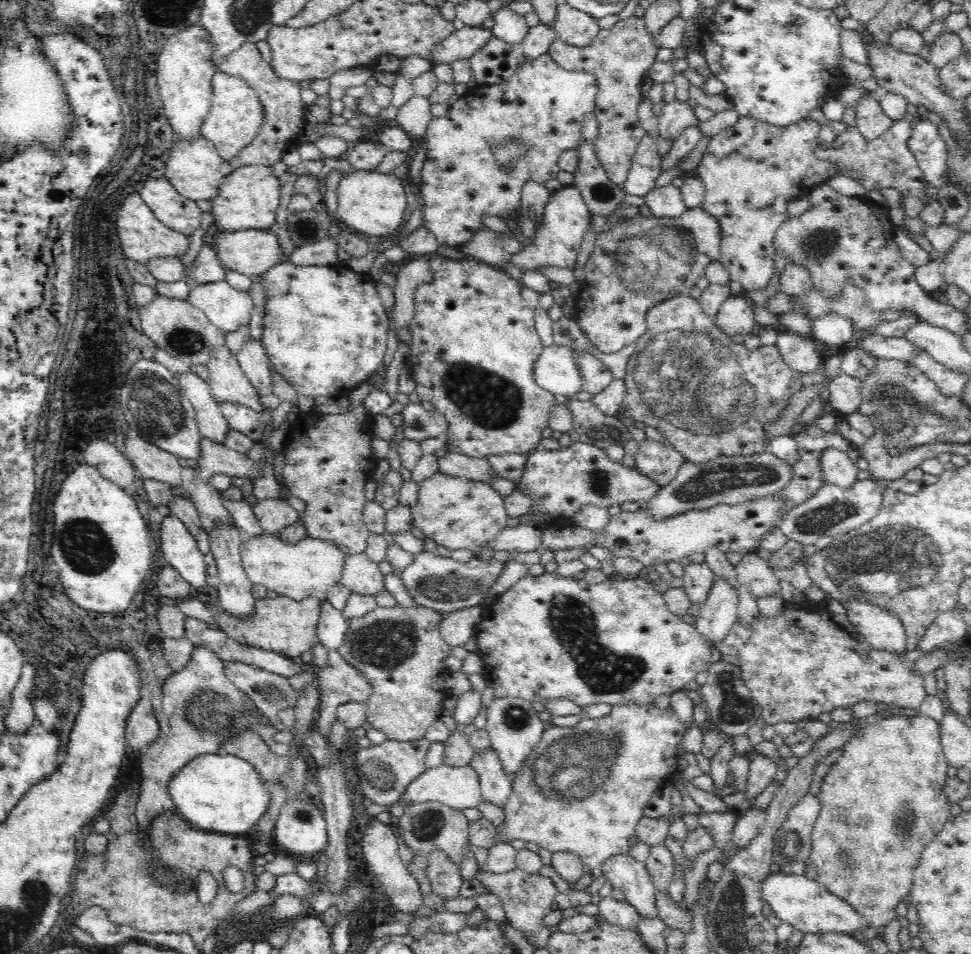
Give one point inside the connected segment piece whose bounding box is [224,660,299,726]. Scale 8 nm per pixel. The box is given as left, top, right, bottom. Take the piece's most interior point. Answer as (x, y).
(270, 692)

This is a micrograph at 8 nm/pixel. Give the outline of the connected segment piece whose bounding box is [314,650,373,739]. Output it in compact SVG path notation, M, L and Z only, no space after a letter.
M330 650L327 656L327 663L321 669L315 669L316 683L320 690L319 706L314 719L315 729L324 737L328 738L332 724L335 722L337 706L348 702L364 702L372 694L372 687L368 679L355 669L340 655L337 650Z

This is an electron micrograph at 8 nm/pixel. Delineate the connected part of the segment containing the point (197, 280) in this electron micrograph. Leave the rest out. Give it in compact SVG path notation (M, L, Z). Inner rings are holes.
M216 222L204 235L204 247L197 254L195 261L185 273L186 282L191 285L201 285L218 282L224 279L224 265L218 259L218 253L214 251L215 238L220 236L224 230L220 229Z

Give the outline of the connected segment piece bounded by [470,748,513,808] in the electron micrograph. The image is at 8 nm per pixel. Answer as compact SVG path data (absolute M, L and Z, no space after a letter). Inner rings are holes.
M493 748L480 750L473 756L470 765L478 771L483 800L503 808L513 790L513 781L502 766Z

